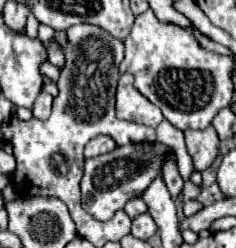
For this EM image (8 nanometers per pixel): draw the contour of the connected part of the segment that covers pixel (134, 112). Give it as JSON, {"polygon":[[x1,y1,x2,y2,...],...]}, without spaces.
{"polygon":[[130,73,120,75,118,91,116,91,116,115,126,121,144,123,148,127,158,127,164,115,140,91,136,91,132,83,134,81]]}

